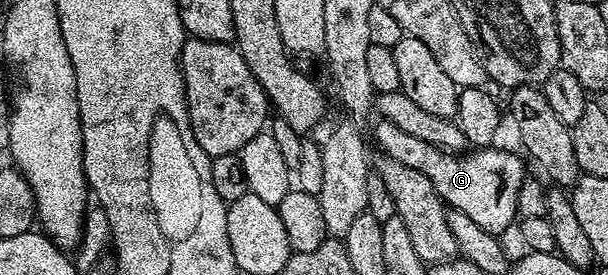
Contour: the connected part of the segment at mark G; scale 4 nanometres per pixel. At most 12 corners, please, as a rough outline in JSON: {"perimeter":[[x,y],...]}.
{"perimeter":[[380,119],[384,156],[433,182],[481,230],[516,223],[524,157],[429,146]]}

